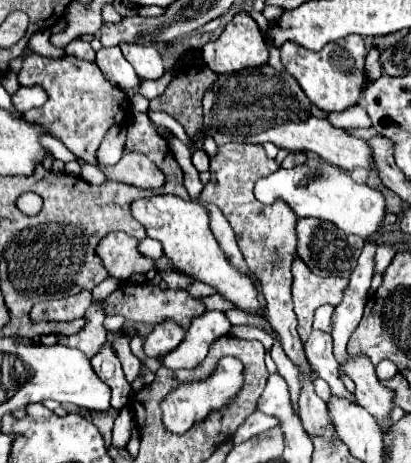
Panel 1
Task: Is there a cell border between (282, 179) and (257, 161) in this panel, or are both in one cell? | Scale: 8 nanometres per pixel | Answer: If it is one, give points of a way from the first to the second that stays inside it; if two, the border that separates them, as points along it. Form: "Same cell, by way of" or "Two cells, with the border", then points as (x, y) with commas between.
Two cells, with the border (280, 167), (276, 172), (273, 172), (273, 174), (267, 176), (266, 178), (261, 178), (255, 184), (255, 194)

